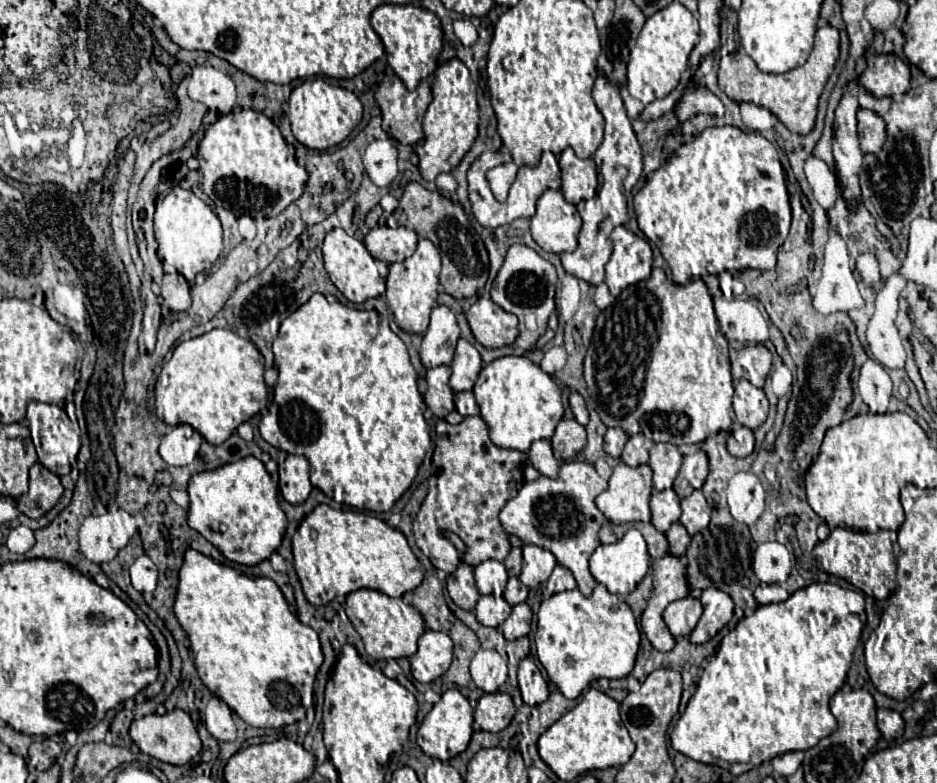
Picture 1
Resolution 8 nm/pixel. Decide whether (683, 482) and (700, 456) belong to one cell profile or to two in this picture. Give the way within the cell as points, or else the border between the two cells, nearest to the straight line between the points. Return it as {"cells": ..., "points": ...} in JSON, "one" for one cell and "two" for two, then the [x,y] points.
{"cells":"one","points":[[684,472],[699,456]]}

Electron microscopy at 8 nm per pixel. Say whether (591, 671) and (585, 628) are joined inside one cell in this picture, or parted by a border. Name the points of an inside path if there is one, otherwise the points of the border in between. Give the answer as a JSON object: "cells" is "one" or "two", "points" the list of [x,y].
{"cells":"one","points":[[589,650]]}

